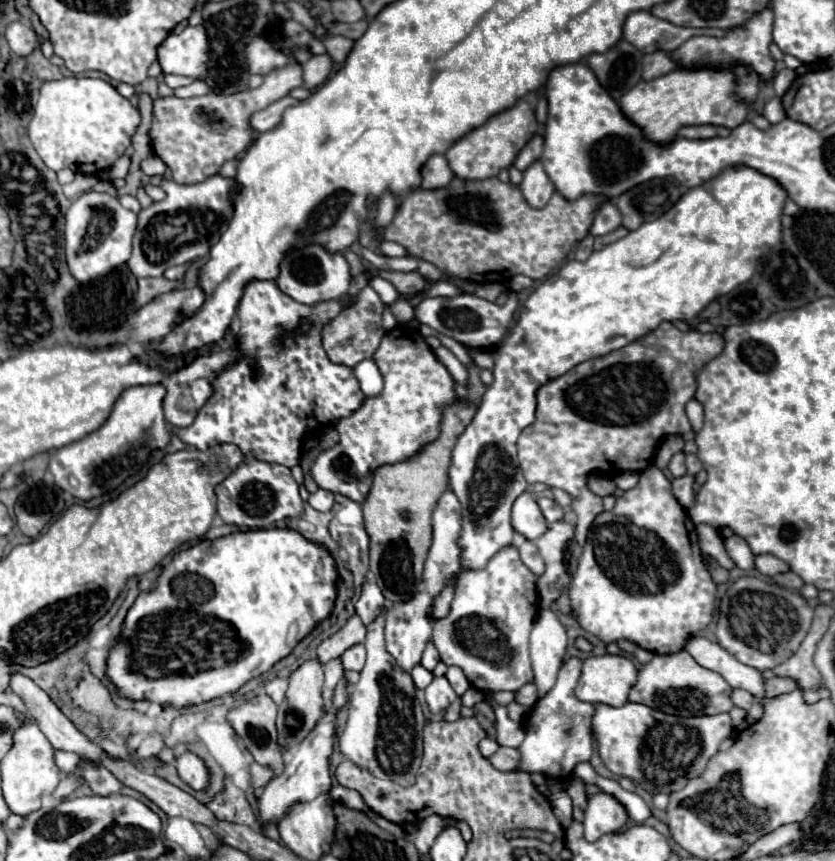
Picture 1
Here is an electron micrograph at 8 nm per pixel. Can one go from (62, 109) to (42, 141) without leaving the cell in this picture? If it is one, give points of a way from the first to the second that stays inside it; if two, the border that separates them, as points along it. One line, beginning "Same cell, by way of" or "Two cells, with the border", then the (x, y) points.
Same cell, by way of (45, 142)

